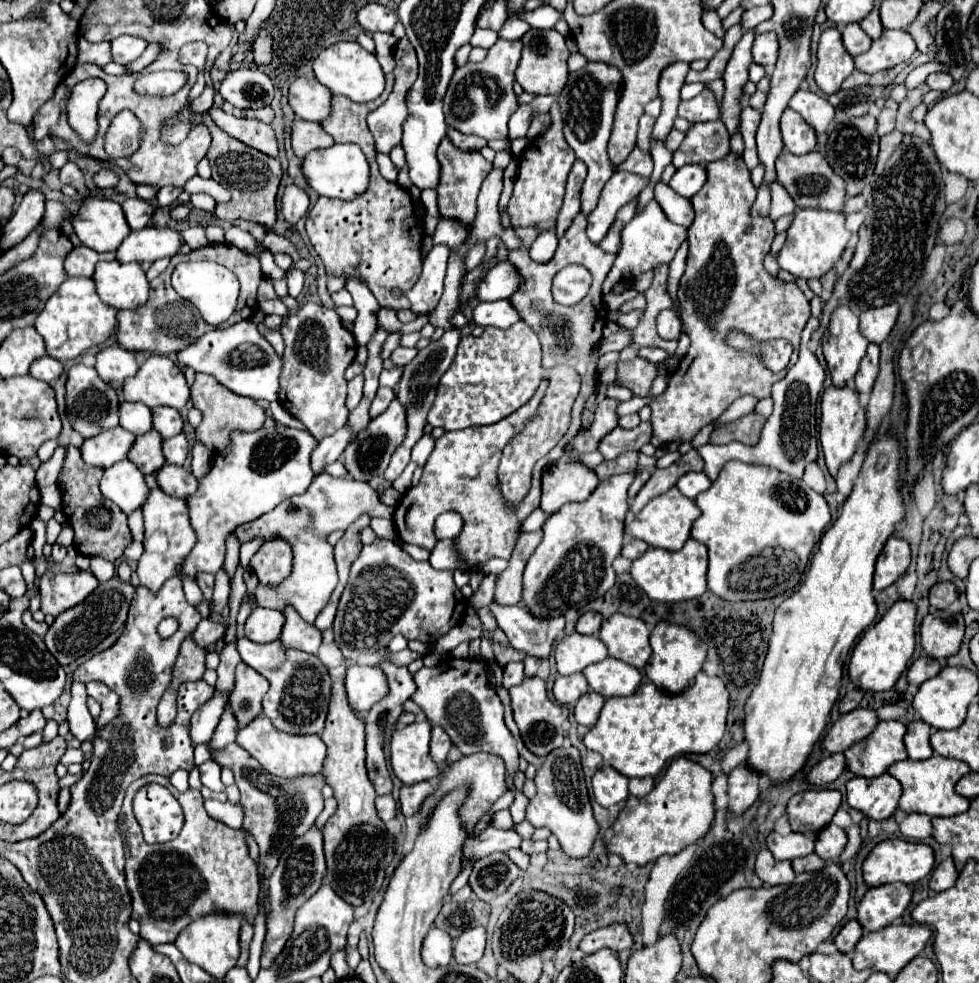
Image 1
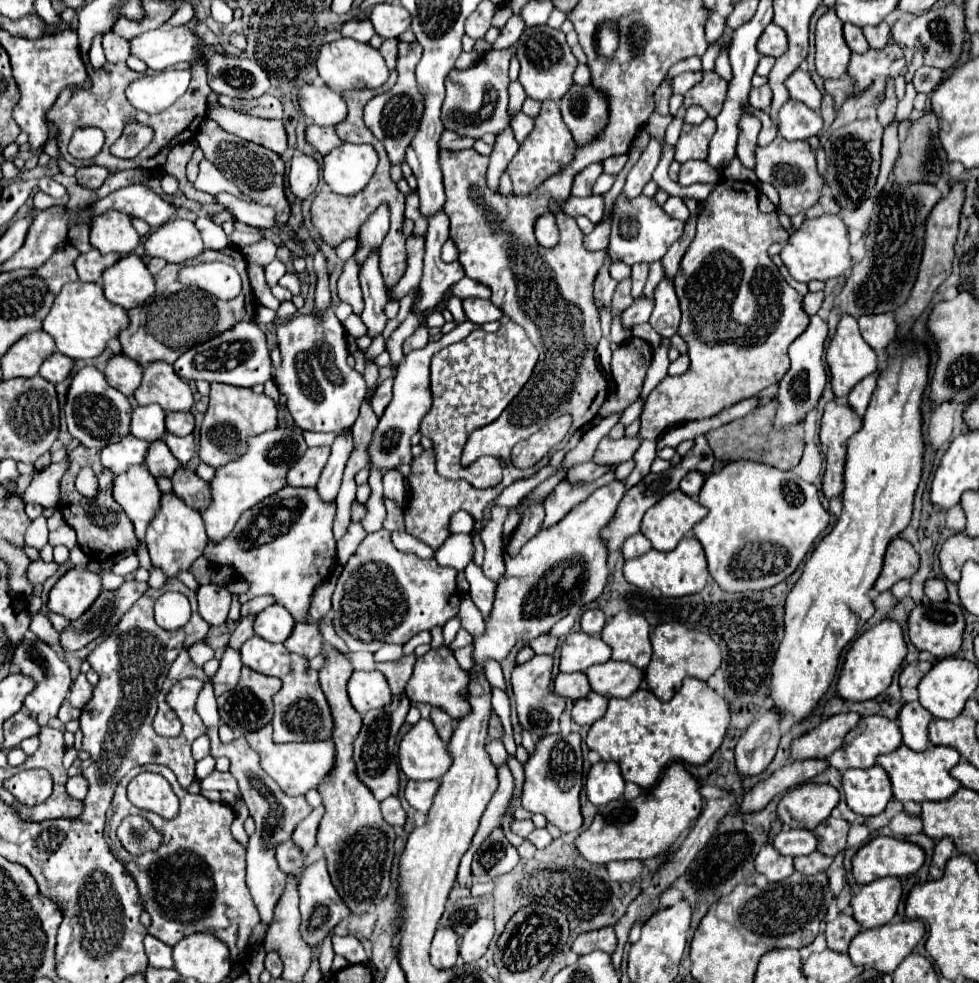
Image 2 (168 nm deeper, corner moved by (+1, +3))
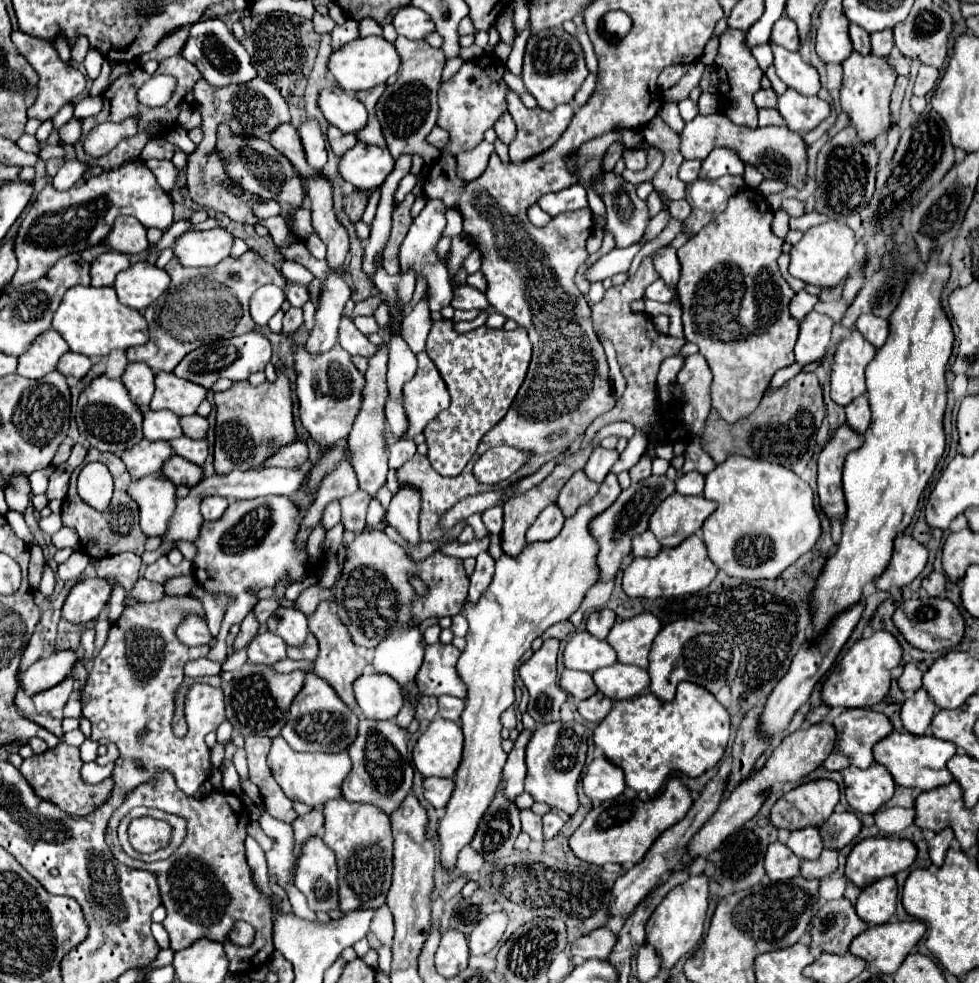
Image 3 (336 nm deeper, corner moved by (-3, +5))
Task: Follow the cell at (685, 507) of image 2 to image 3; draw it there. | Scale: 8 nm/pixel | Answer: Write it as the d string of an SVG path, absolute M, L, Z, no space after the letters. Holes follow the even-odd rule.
M674 492L652 514L650 530L664 548L674 548L692 536L716 510L716 502L704 496L682 496Z

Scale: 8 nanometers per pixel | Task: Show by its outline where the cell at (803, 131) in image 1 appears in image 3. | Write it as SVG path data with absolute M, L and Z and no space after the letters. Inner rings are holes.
M786 88L786 92L778 96L778 110L786 126L800 134L816 128L830 114L830 106L824 100L818 96L802 96L792 88Z

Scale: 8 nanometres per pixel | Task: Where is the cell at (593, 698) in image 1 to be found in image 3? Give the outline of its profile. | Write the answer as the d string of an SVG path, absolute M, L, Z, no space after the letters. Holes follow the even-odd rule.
M596 692L594 696L578 702L578 712L588 722L604 720L604 716L610 712L610 708L612 708L612 700L606 698L602 692Z

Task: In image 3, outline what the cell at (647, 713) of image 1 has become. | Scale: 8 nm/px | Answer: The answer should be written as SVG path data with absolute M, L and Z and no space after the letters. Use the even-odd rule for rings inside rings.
M680 682L676 698L672 702L658 700L652 692L640 694L634 700L618 702L610 714L596 726L594 742L596 746L604 748L608 760L624 770L626 784L636 792L646 792L648 796L656 796L660 788L674 776L686 774L690 778L698 778L706 770L710 770L724 754L730 734L730 714L726 708L702 686L692 682Z

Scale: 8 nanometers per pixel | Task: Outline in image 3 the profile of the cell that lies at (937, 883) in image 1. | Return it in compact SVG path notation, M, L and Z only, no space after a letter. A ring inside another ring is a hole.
M944 828L944 830L938 832L932 840L928 840L928 852L930 852L932 864L934 864L936 868L942 866L942 862L944 862L944 854L946 854L946 850L950 848L952 838L954 838L952 828Z

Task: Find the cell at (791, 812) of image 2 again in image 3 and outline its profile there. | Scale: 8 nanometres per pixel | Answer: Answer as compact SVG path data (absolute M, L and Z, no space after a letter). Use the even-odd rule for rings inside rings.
M832 780L806 782L776 800L770 810L770 822L776 828L802 830L822 826L838 804L840 790Z

